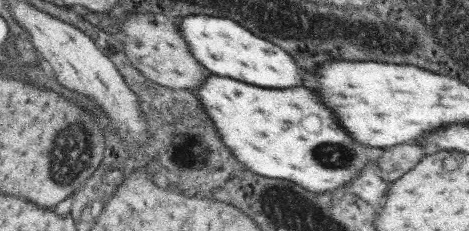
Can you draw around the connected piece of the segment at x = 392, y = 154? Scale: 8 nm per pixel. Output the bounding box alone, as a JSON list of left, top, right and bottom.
[377,146,425,182]

